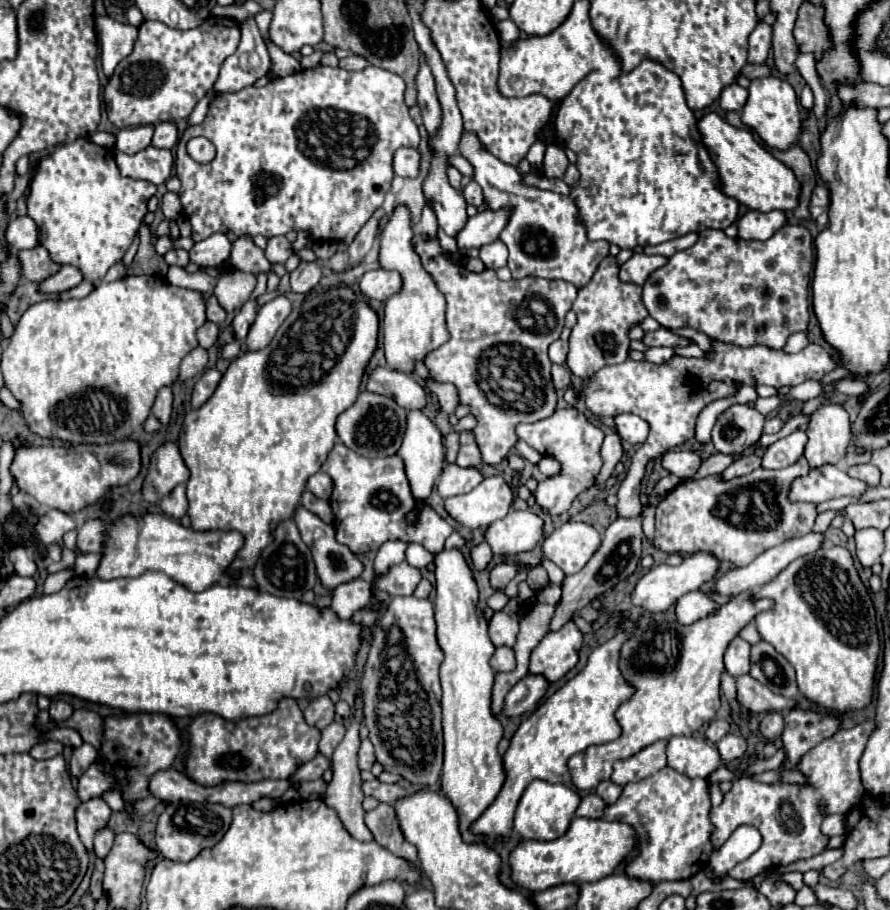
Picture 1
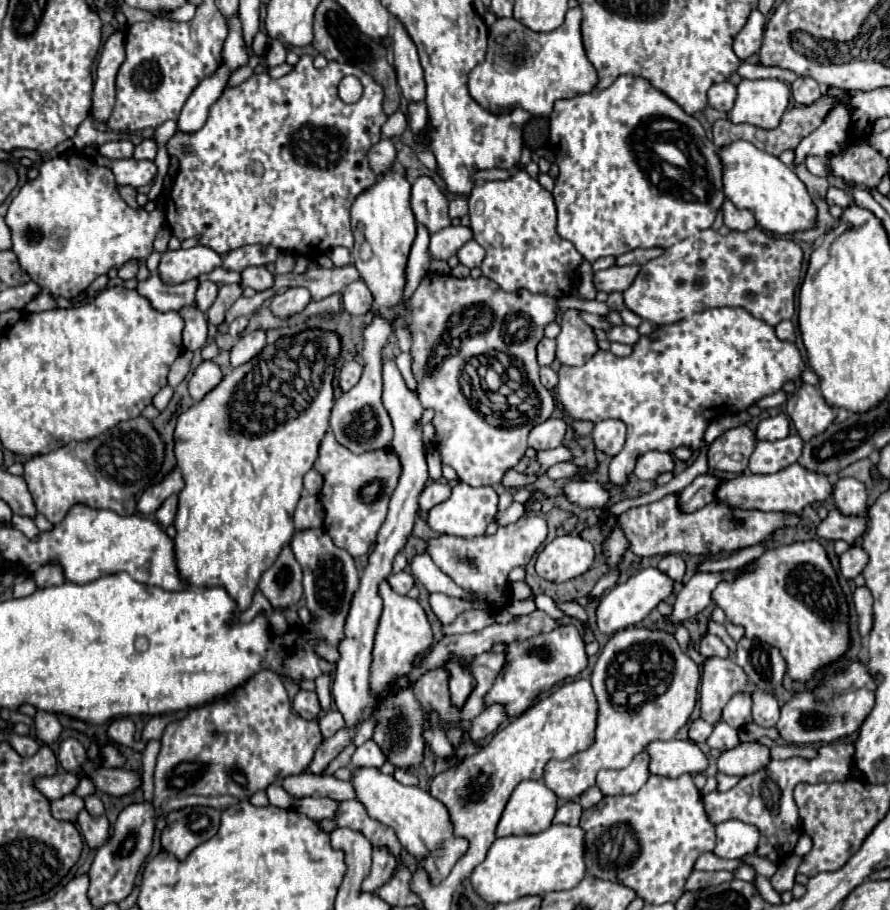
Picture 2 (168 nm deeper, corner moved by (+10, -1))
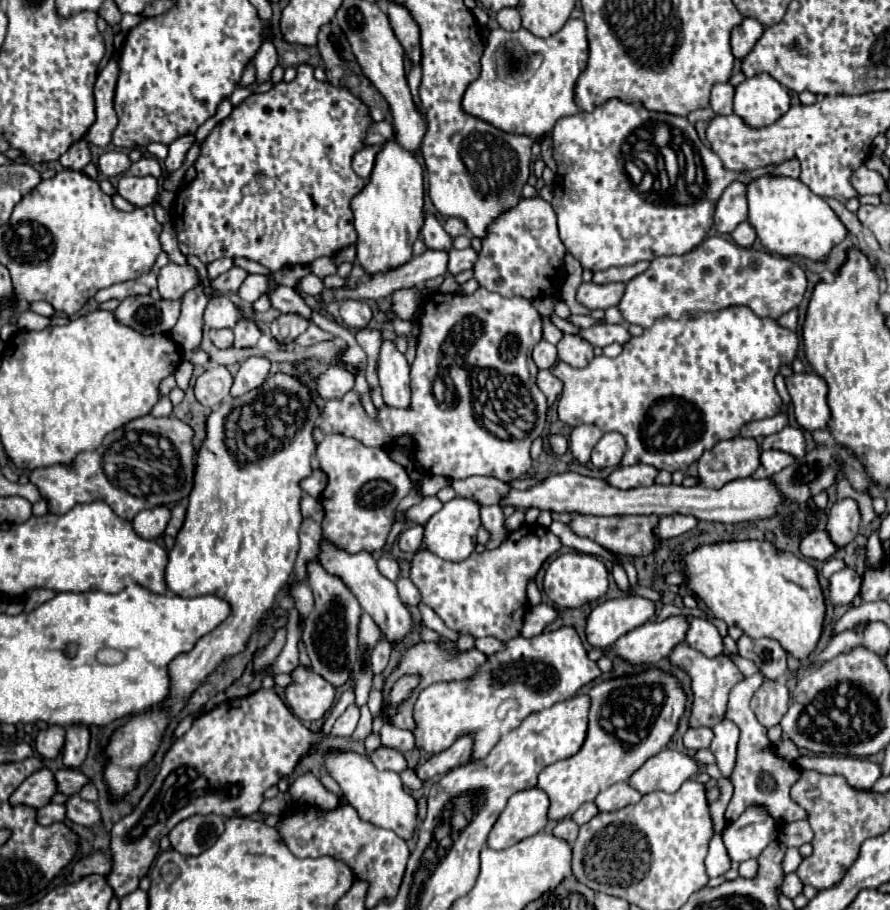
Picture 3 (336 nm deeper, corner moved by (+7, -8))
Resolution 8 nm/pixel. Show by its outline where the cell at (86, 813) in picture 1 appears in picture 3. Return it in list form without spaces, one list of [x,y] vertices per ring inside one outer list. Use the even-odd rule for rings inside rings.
[[[47,804],[43,808],[39,808],[37,812],[37,822],[43,826],[55,824],[55,822],[63,822],[65,820],[65,806],[63,804]]]

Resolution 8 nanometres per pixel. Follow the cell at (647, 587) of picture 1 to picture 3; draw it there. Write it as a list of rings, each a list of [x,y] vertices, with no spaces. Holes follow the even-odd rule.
[[[621,596],[597,604],[587,618],[587,640],[593,648],[615,644],[619,636],[635,630],[655,616],[655,602],[643,596]]]

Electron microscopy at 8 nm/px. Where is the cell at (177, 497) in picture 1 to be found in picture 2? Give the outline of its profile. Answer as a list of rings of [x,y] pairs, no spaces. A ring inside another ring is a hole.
[[[172,495],[172,497],[168,497],[168,499],[162,503],[162,507],[156,511],[158,523],[160,523],[162,527],[168,527],[168,525],[174,521],[174,517],[176,517],[176,509],[178,509],[178,497]]]

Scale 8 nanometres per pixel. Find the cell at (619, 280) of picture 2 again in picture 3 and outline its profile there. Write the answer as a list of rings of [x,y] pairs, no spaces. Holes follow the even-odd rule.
[[[583,282],[577,290],[577,300],[589,310],[595,310],[595,308],[607,310],[619,304],[623,292],[625,292],[625,282],[611,282],[611,284]]]

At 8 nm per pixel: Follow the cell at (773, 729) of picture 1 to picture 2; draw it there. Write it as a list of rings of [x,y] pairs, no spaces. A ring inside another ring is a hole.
[[[756,689],[752,693],[752,719],[760,727],[774,727],[780,717],[780,705],[772,691]]]

